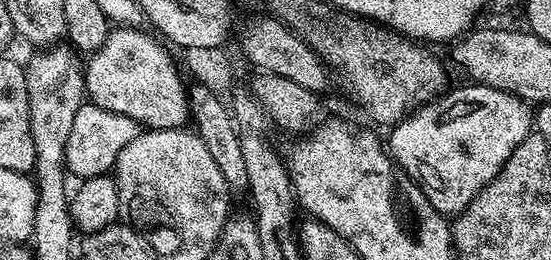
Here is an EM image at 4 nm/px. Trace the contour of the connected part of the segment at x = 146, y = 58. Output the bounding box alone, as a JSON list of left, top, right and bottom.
[84,26,191,129]

